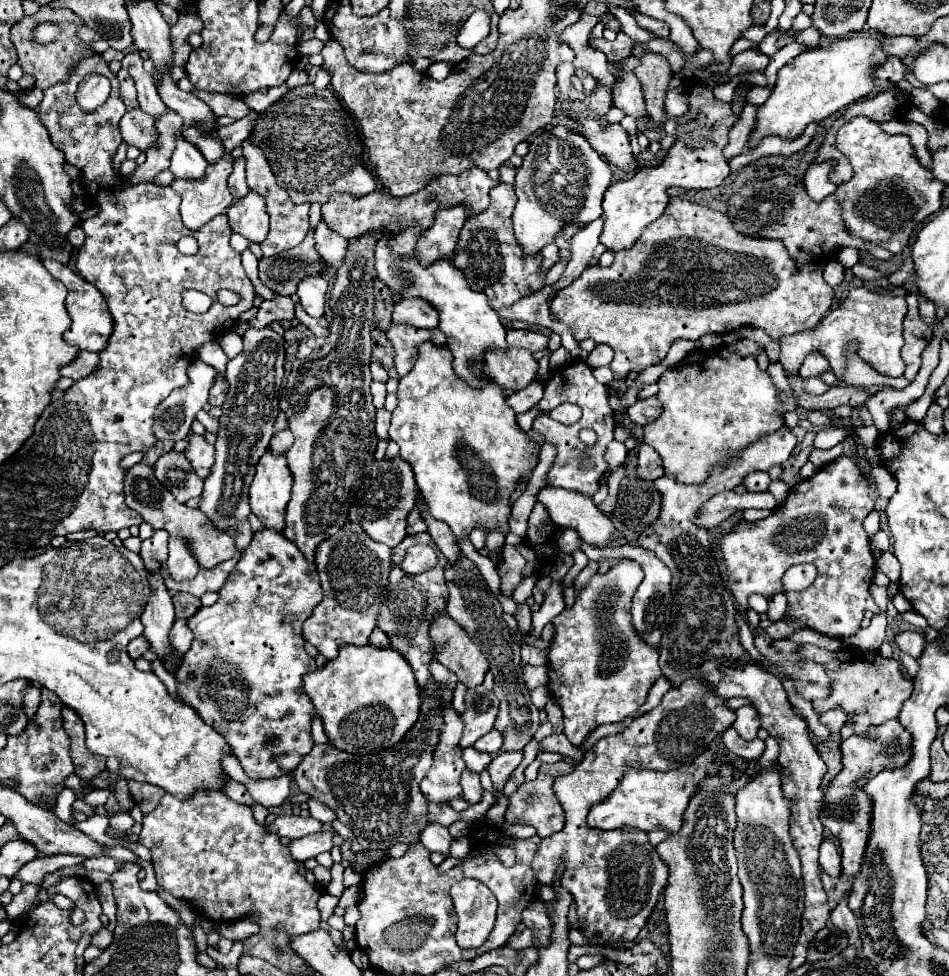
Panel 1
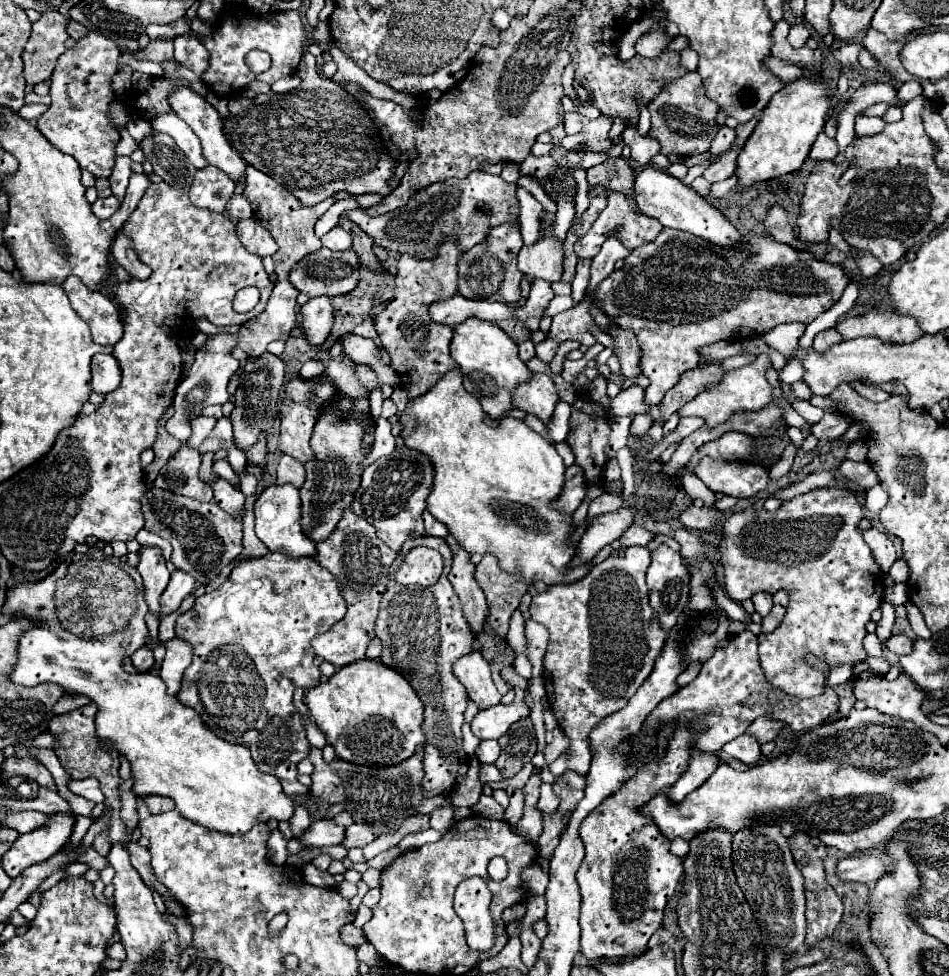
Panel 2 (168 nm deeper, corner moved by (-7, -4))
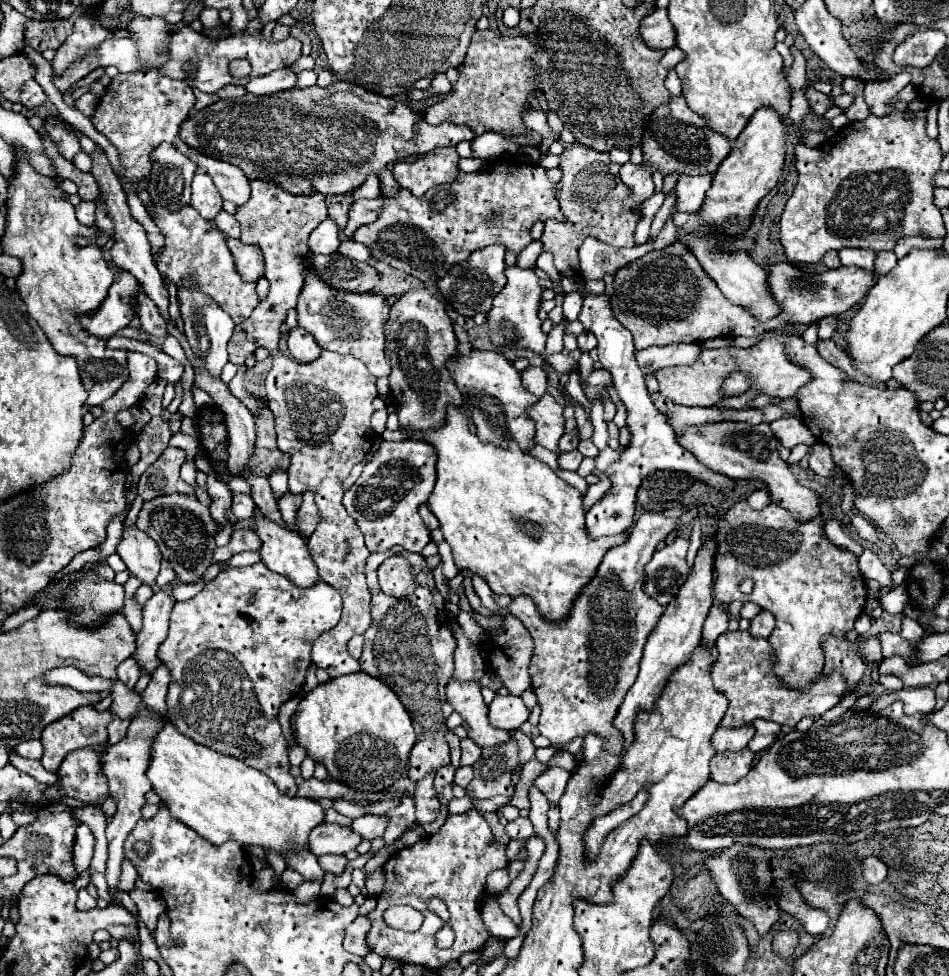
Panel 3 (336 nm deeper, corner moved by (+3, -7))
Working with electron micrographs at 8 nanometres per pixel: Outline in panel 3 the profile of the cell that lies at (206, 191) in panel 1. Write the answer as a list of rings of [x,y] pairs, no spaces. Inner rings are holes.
[[[196,173],[192,179],[192,201],[190,205],[200,213],[202,219],[212,221],[222,211],[222,197],[216,185],[206,173]]]

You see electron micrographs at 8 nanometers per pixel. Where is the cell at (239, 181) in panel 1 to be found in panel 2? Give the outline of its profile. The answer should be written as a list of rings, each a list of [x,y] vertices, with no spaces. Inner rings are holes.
[[[234,194],[232,200],[228,200],[226,210],[232,218],[242,220],[242,218],[250,218],[252,216],[252,204],[244,194]]]

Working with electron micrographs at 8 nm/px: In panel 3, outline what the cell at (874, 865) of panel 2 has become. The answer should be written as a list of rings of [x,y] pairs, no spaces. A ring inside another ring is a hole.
[[[866,857],[862,861],[862,871],[864,871],[864,879],[870,883],[870,885],[878,885],[886,879],[888,875],[888,867],[886,863],[882,863],[878,857]]]

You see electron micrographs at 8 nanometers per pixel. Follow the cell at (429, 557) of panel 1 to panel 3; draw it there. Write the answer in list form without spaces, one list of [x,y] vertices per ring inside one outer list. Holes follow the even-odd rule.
[[[394,555],[388,561],[384,561],[378,569],[378,577],[380,577],[380,587],[386,595],[390,597],[406,597],[408,593],[412,593],[416,589],[414,583],[414,573],[410,569],[410,565],[406,563],[406,559]]]

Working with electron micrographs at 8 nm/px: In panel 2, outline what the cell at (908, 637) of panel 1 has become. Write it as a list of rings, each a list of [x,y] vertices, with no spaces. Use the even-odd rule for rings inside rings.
[[[896,634],[896,636],[890,636],[890,638],[888,638],[886,648],[888,648],[890,652],[894,652],[896,656],[906,656],[906,654],[912,652],[914,640],[908,638],[906,634]]]

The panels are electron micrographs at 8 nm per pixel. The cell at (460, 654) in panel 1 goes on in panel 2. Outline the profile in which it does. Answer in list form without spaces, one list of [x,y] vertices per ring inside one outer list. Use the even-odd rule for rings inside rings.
[[[470,652],[454,662],[454,676],[464,684],[468,698],[478,704],[480,710],[490,708],[502,700],[490,678],[490,664],[484,660],[482,652]]]

